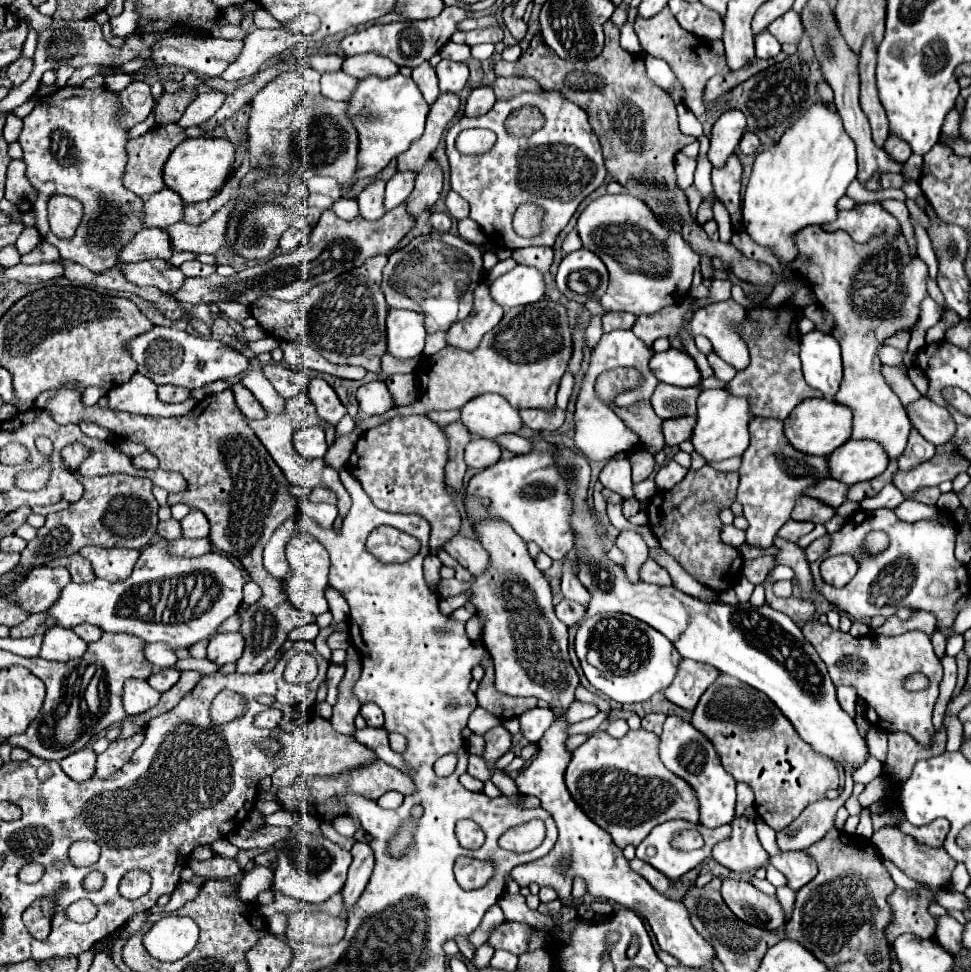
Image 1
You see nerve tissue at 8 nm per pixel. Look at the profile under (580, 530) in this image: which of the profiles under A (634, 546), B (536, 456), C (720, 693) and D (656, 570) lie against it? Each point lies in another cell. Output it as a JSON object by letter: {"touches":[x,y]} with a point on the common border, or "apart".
{"A":{"touches":[627,578]},"B":{"touches":[568,494]},"C":{"touches":[781,713]},"D":{"touches":[656,584]}}

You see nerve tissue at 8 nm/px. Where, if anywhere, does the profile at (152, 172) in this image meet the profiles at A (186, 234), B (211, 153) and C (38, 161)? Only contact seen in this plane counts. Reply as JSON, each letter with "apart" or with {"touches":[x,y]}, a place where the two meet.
{"A":"apart","B":{"touches":[167,160]},"C":{"touches":[124,173]}}

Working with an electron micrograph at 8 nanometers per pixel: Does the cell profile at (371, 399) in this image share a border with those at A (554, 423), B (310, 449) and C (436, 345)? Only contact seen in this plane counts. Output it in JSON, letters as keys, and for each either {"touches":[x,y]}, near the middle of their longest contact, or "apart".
{"A":"apart","B":"apart","C":"apart"}

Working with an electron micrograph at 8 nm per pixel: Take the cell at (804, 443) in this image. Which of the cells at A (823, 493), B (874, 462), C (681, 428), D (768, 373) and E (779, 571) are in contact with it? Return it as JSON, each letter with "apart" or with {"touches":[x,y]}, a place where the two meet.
{"A":"apart","B":{"touches":[839,447]},"C":"apart","D":{"touches":[799,403]},"E":"apart"}

